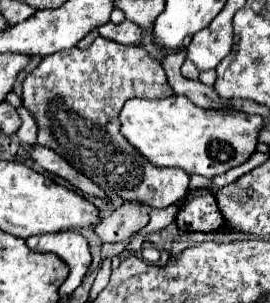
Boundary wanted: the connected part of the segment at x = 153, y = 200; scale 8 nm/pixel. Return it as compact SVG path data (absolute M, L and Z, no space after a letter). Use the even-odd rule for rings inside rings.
M98 36L94 44L86 50L70 48L50 56L44 56L38 68L24 80L24 108L36 118L38 124L38 144L60 154L72 168L94 180L110 198L138 200L150 208L168 208L170 204L182 200L188 194L190 176L180 168L160 168L150 164L132 144L126 144L126 138L120 134L118 114L126 100L130 98L168 98L174 90L170 88L162 66L156 60L150 60L142 48L128 48L114 44Z

